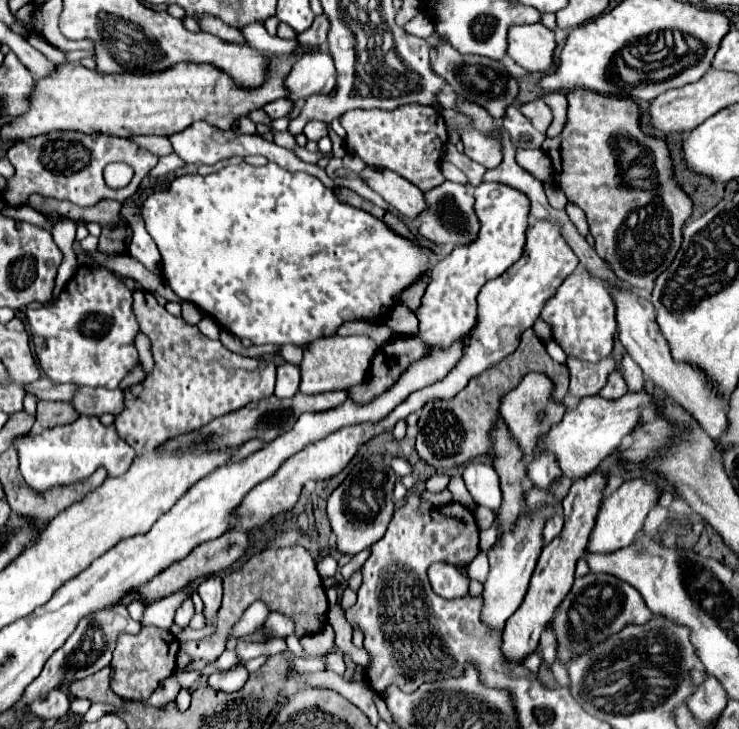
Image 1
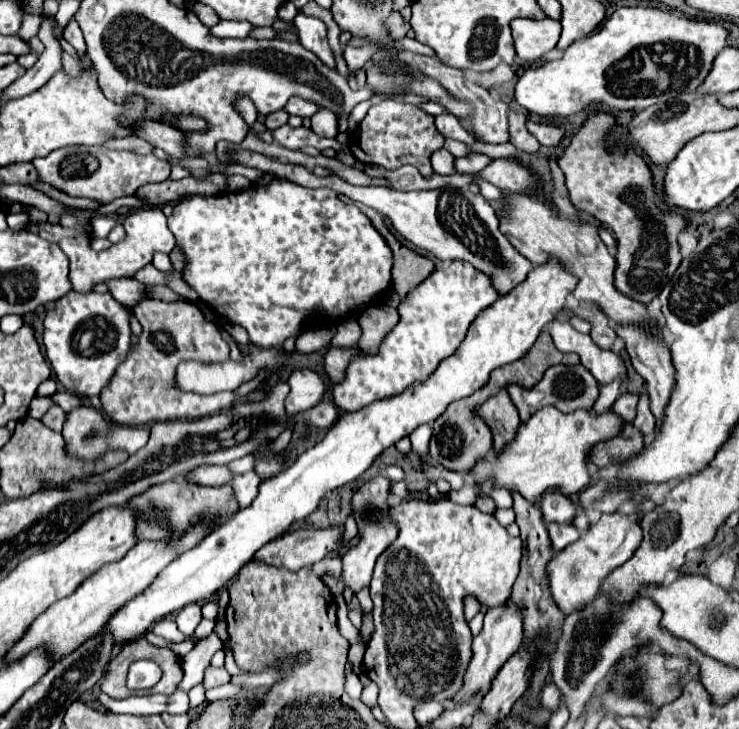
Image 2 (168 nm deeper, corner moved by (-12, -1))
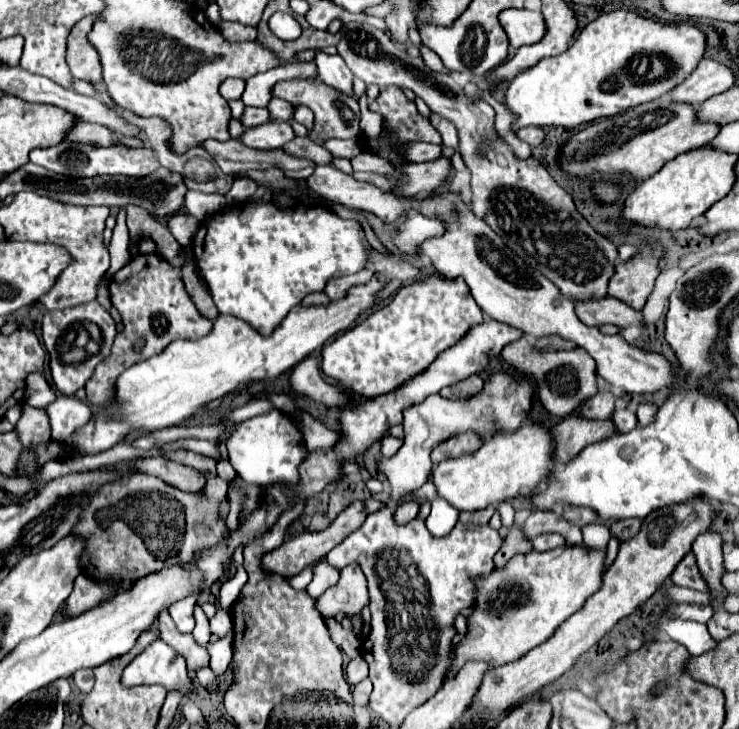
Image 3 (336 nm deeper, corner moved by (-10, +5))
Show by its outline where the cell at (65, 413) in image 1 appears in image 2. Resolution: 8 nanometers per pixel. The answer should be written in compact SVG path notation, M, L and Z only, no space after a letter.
M52 406L52 408L44 414L42 422L44 422L48 428L52 428L52 430L60 432L60 430L62 430L62 426L64 426L64 418L66 418L66 412L64 412L64 410L60 410L60 406Z

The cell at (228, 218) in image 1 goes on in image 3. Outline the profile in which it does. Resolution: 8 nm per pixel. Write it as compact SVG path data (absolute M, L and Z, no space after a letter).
M242 202L240 206L232 204L204 220L192 240L192 250L200 276L220 314L238 316L260 334L270 334L306 294L322 292L332 276L354 274L366 266L368 258L362 240L364 232L356 220L342 220L322 206L296 204L294 208L280 210L272 202Z

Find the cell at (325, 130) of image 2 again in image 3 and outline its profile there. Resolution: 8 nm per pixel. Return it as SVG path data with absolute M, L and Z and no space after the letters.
M296 106L294 114L292 114L292 120L304 124L308 130L312 130L312 124L314 124L314 114L310 112L310 108L306 106Z

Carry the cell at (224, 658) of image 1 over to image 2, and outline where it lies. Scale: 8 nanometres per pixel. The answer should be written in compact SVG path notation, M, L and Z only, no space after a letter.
M202 683L197 684L189 691L189 701L190 701L191 708L203 704L203 702L206 700L205 691L206 690L203 687Z

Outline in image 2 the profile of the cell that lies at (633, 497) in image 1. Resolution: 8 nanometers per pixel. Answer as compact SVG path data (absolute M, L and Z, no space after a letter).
M640 512L602 514L602 518L594 526L590 526L588 532L578 538L578 542L566 546L554 556L548 566L550 590L554 602L564 614L580 610L582 606L592 602L600 594L600 582L604 582L604 578L612 570L632 558L636 546L640 544L640 518L644 518Z

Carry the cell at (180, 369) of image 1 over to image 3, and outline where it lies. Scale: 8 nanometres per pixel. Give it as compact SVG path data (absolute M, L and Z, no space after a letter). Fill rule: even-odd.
M160 254L134 256L124 268L120 268L112 276L108 292L112 306L122 316L124 328L116 334L110 360L102 360L102 364L98 364L98 368L94 370L94 376L90 376L90 380L86 382L88 402L92 402L94 406L106 406L112 400L110 394L114 394L116 378L132 364L160 354L170 342L178 338L194 340L204 336L212 328L212 322L196 310L194 302L186 294L180 278L180 268L170 266ZM140 336L146 338L146 346L140 352L132 352L132 346Z

